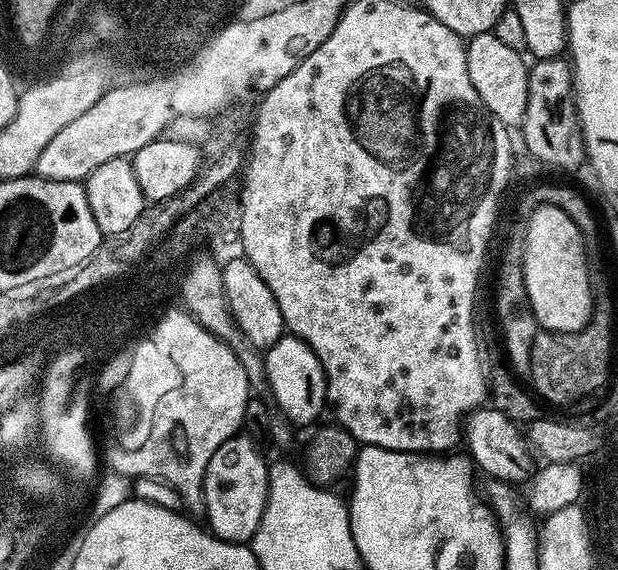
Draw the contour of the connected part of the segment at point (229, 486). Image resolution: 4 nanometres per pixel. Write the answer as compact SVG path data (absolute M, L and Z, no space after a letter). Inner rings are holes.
M239 432L233 438L224 440L224 444L216 448L212 460L208 460L202 500L206 518L210 521L209 529L215 538L222 538L226 542L249 543L262 522L270 472L268 462L258 455L257 444L253 437Z

